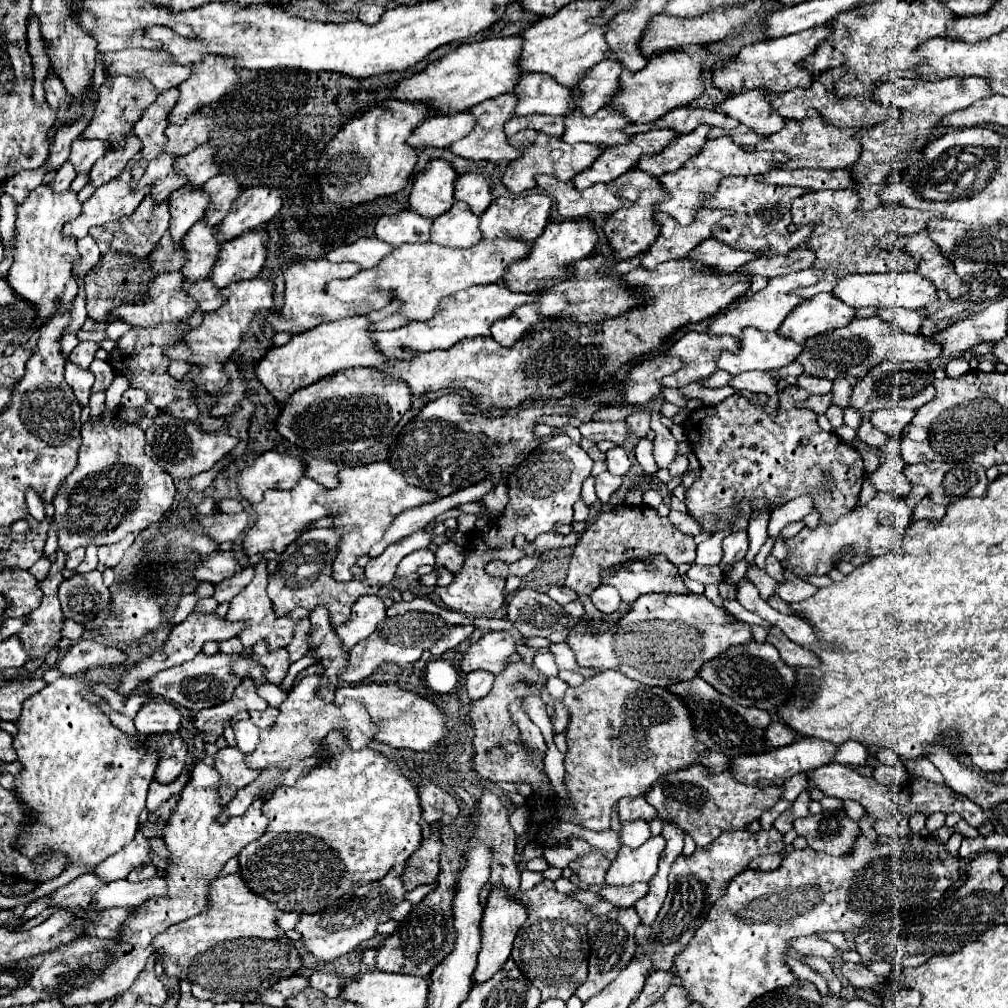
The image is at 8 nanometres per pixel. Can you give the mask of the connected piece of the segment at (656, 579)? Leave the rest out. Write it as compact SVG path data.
M653 555L653 559L631 559L629 563L621 563L621 567L609 567L603 575L603 585L615 587L625 603L633 603L643 593L689 593L677 573L677 565L663 559L663 555Z

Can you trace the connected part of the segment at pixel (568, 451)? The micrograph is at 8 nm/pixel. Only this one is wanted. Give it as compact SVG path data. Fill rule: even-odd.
M565 431L553 435L551 439L543 441L541 445L537 445L519 465L515 471L511 471L507 475L507 487L509 487L509 503L505 505L503 513L497 517L497 523L493 521L493 529L483 529L483 531L469 531L467 533L467 541L465 541L465 551L467 551L467 557L465 557L465 563L463 567L453 573L453 583L447 585L447 587L439 587L435 589L435 593L443 599L443 603L453 609L453 611L459 611L463 615L469 615L469 617L483 617L483 615L491 615L495 611L499 611L503 607L503 590L506 580L503 578L495 578L488 575L485 570L485 563L493 561L493 559L503 559L503 561L517 561L525 555L525 549L517 547L515 545L515 537L517 535L523 535L523 539L527 543L535 541L537 535L541 533L549 533L553 531L553 525L555 523L571 523L573 521L573 503L579 499L581 495L581 485L585 481L585 477L591 473L591 467L593 467L593 459L577 445L569 439L569 435ZM557 459L575 459L575 465L571 463L563 463L563 461L557 461Z

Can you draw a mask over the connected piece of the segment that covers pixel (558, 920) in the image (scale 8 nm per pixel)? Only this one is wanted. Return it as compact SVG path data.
M541 881L537 887L529 891L517 891L517 901L527 907L527 919L521 925L521 931L515 937L511 957L519 971L541 991L541 1001L545 999L563 999L569 1001L569 997L575 993L575 989L587 979L587 923L593 919L593 913L583 907L583 903L559 893L553 885L553 881Z

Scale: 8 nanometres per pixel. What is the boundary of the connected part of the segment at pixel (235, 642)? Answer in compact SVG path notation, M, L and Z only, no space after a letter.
M236 636L229 640L219 642L220 651L225 654L239 654L246 651L240 639Z

